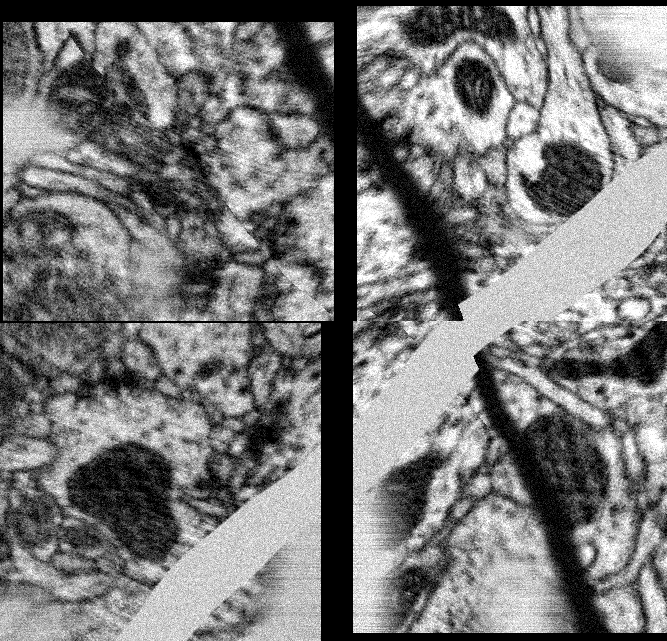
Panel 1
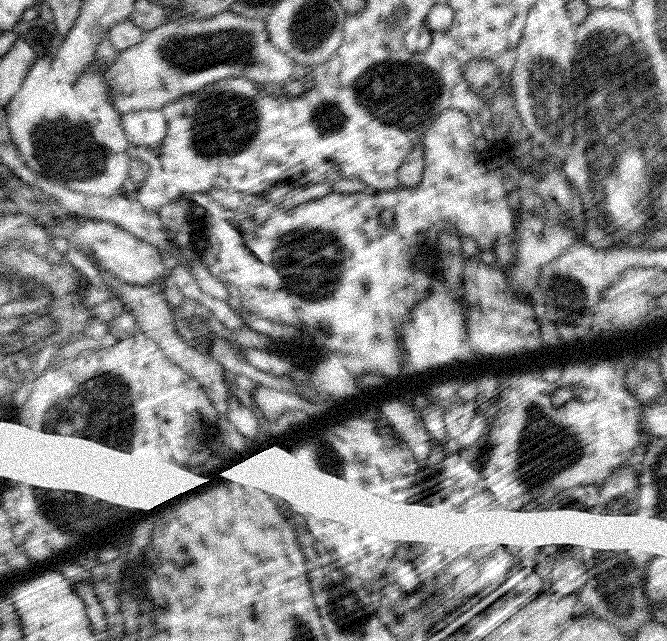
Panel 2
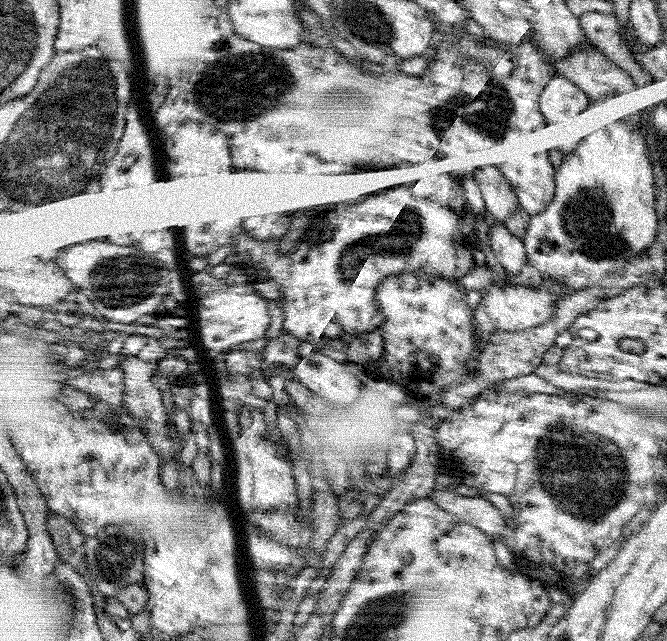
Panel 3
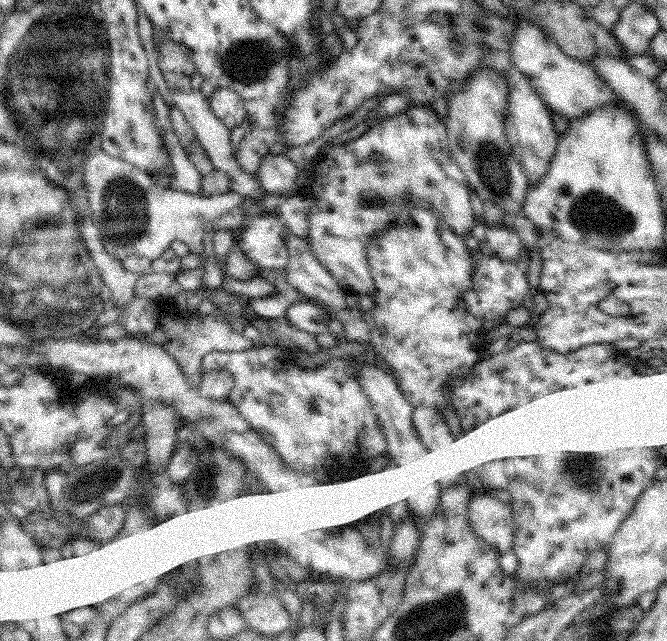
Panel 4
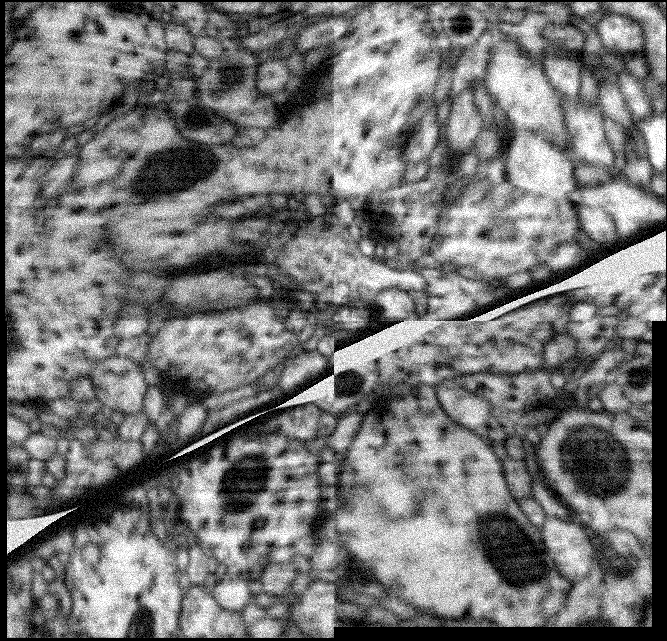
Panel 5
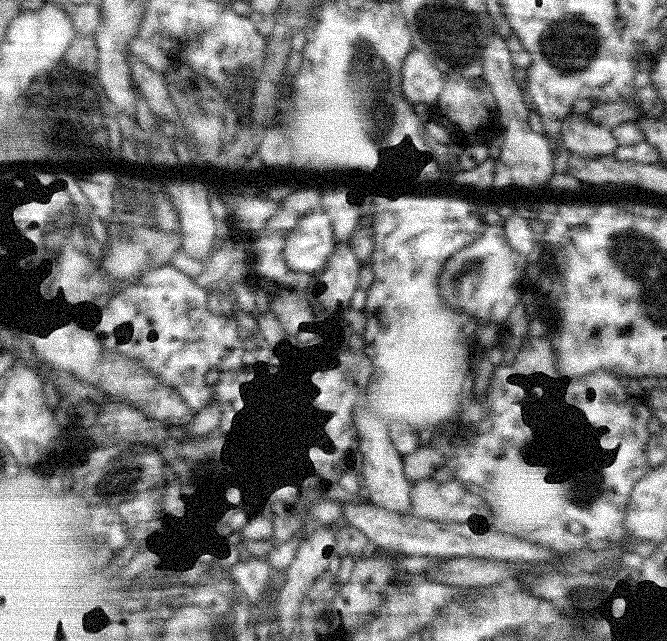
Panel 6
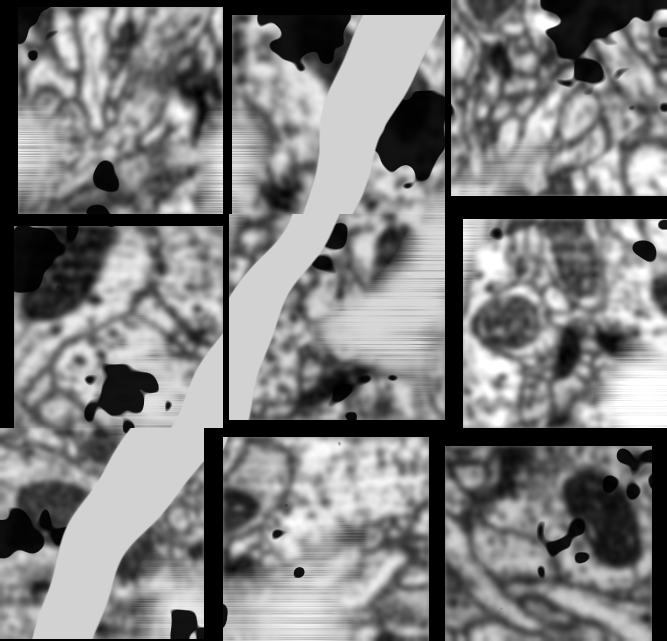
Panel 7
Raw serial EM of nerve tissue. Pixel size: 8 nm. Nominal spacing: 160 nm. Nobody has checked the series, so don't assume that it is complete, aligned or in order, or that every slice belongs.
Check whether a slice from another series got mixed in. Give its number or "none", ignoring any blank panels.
5

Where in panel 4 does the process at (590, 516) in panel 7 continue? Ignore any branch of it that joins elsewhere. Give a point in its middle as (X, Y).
(574, 461)

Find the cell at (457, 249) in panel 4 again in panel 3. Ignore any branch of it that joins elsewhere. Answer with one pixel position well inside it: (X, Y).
(428, 332)

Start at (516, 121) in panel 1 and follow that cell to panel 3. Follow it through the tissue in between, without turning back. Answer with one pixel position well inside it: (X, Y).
(560, 102)

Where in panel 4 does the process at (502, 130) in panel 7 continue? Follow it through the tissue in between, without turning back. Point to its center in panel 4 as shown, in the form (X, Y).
(354, 190)

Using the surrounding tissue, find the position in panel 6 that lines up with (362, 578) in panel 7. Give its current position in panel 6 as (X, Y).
(325, 535)

